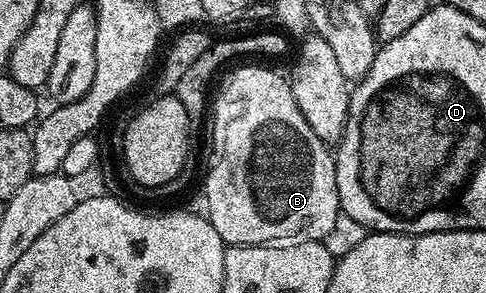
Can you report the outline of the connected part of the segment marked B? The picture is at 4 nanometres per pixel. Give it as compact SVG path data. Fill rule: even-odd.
M237 67L230 75L220 76L221 84L217 87L217 100L212 100L211 117L213 113L213 152L209 155L209 172L205 175L205 207L209 224L219 233L219 237L227 245L234 247L260 247L262 245L277 245L282 241L311 243L323 241L327 233L335 226L335 217L342 214L337 188L337 160L330 144L315 137L311 125L307 125L307 117L299 109L293 96L290 80L285 79L277 71L269 67Z

